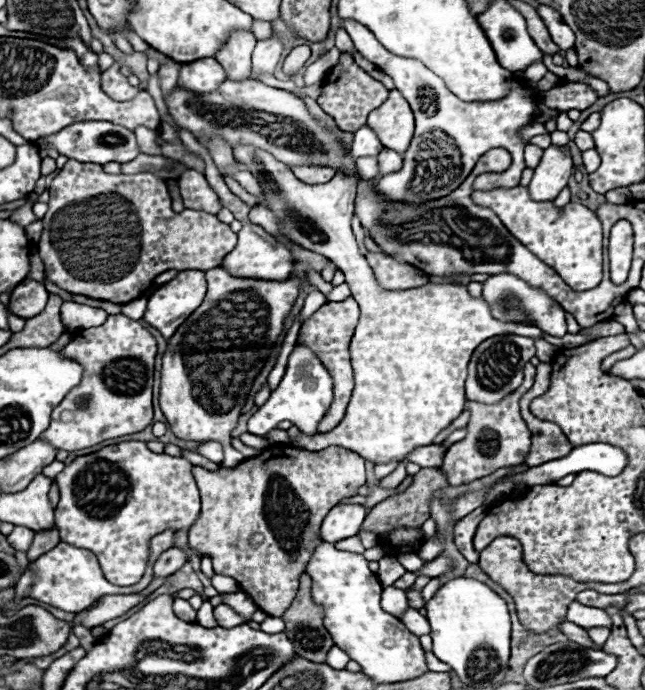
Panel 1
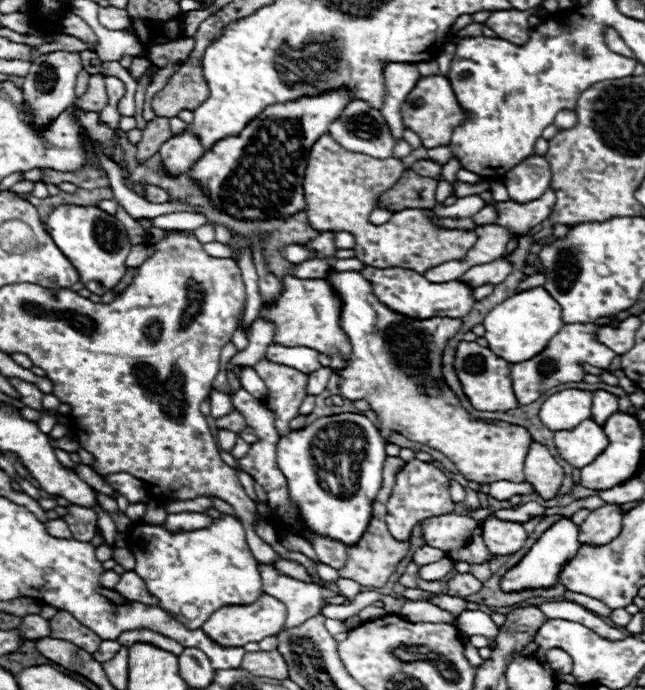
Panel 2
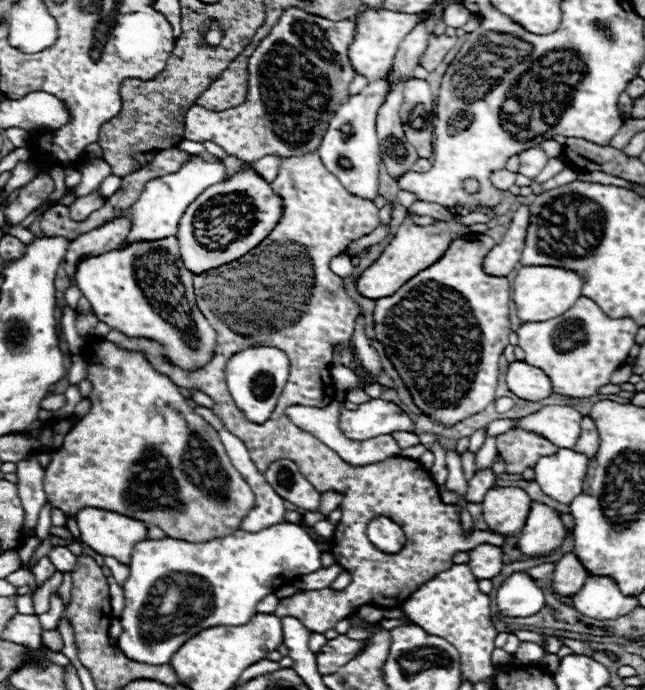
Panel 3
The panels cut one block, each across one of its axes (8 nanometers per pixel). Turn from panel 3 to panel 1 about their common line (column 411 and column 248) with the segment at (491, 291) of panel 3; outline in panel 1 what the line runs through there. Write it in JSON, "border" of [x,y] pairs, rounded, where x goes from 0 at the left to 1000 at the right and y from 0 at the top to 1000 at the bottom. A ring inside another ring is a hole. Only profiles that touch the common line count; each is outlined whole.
{"border":[[[344,388],[322,391],[319,406],[322,406],[322,423],[316,429],[316,438],[288,461],[288,467],[260,493],[260,504],[251,516],[248,591],[260,609],[260,617],[276,635],[304,641],[326,641],[326,638],[341,641],[347,646],[350,675],[366,675],[366,670],[375,670],[378,661],[357,646],[357,626],[369,612],[372,591],[381,583],[394,548],[403,542],[409,522],[419,513],[419,504],[425,501],[428,490],[437,481],[440,461],[447,458],[462,429],[465,409],[459,403],[440,409],[363,403],[350,397],[350,391]]]}

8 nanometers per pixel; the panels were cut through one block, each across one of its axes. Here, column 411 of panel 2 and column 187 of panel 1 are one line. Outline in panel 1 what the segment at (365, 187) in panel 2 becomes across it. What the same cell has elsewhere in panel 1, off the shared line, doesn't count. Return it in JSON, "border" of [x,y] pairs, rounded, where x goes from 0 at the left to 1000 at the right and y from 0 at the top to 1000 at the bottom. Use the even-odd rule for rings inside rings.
{"border":[[[105,232],[102,241],[84,255],[74,275],[78,301],[65,316],[68,336],[59,351],[59,368],[71,388],[71,406],[112,426],[192,441],[229,420],[245,397],[257,391],[329,391],[341,386],[344,374],[366,357],[366,339],[353,325],[344,325],[335,312],[293,303],[291,316],[267,307],[260,267],[254,258],[236,249],[217,249],[205,255],[164,252],[152,238]]]}

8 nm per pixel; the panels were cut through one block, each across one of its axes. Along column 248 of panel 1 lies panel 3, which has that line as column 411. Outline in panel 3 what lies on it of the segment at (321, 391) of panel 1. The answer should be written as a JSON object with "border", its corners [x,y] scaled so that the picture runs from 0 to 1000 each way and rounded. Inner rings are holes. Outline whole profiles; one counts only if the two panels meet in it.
{"border":[[[577,580],[567,586],[558,586],[555,594],[540,594],[533,588],[533,583],[527,586],[527,623],[546,635],[546,638],[571,638],[571,635],[583,635],[583,632],[595,632],[595,629],[608,629],[608,626],[639,626],[642,623],[642,612],[639,606],[611,583],[598,583],[598,580]]]}

